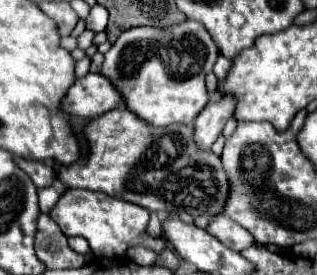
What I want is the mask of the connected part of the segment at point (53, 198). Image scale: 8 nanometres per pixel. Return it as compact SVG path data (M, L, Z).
M52 187L52 189L38 189L38 197L40 197L40 211L50 215L52 205L56 205L56 201L60 199L60 193Z

